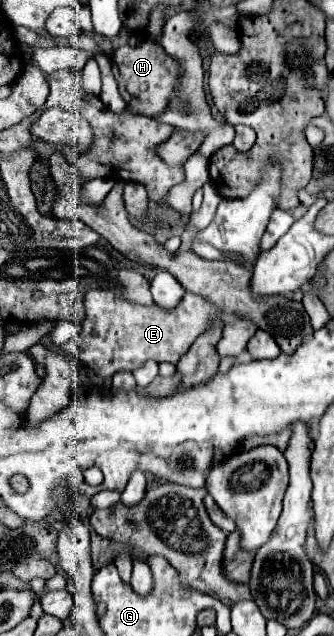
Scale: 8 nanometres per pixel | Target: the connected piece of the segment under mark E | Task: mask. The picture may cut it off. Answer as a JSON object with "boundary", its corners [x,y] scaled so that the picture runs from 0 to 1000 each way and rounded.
{"boundary":[[[269,458],[257,461],[257,502],[240,524],[192,542],[192,549],[251,568],[299,593],[335,593],[359,580],[401,583],[425,577],[443,564],[533,571],[533,564],[569,549],[587,530],[623,517],[629,505],[665,498],[665,492],[599,464],[557,461],[539,480],[515,489],[491,489],[473,480],[431,483],[371,473],[353,461],[335,458]]]}

